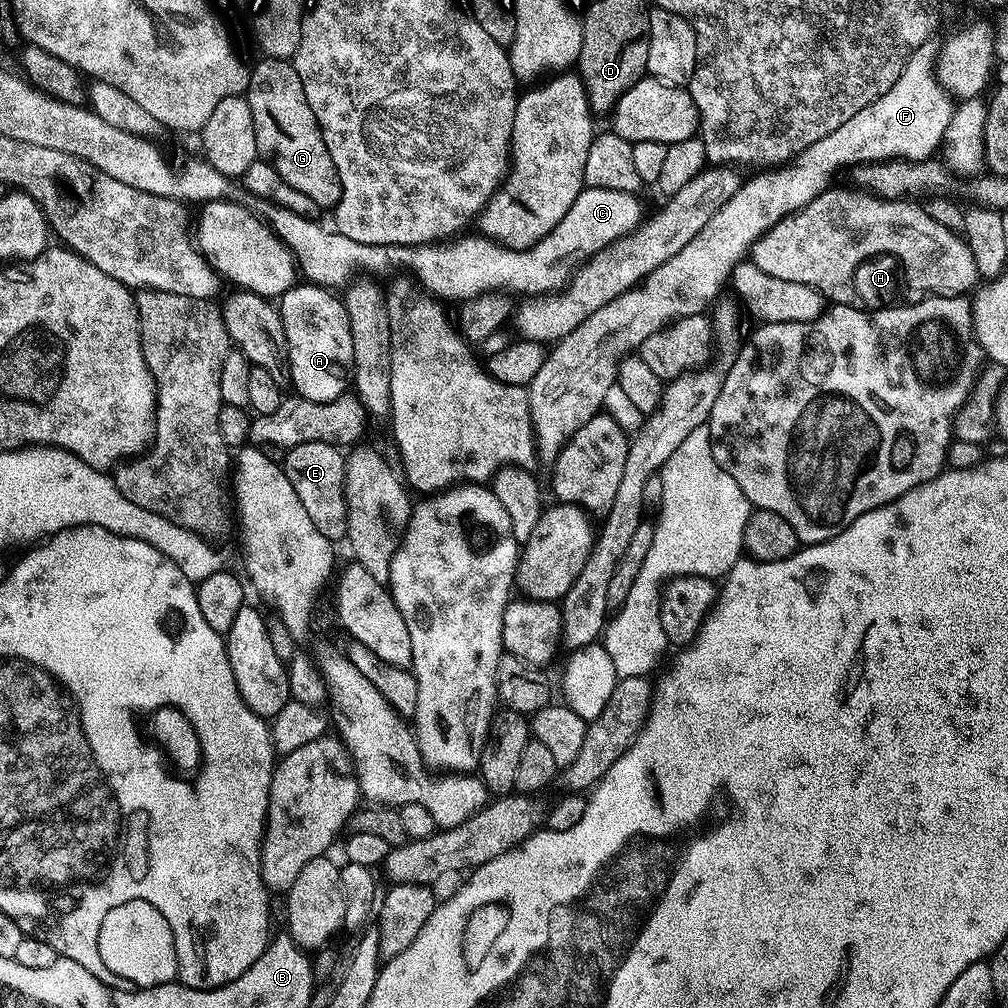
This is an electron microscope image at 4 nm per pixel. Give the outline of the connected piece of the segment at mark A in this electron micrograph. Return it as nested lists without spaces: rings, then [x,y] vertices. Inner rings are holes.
[[[311,282],[297,283],[279,297],[278,307],[288,343],[288,372],[292,376],[291,387],[295,395],[314,402],[330,402],[349,391],[354,362],[354,342],[350,334],[350,318],[346,314],[343,299],[335,291]]]

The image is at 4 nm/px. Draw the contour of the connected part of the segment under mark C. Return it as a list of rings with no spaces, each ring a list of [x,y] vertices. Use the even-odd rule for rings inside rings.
[[[585,187],[578,198],[574,198],[574,206],[562,214],[562,222],[558,222],[558,226],[554,226],[554,230],[550,230],[550,234],[542,237],[532,248],[506,248],[482,234],[477,235],[477,246],[492,252],[492,276],[472,276],[472,268],[468,265],[472,256],[464,249],[463,242],[458,240],[460,238],[451,242],[397,247],[396,260],[408,268],[412,267],[421,280],[419,283],[433,297],[444,302],[463,302],[490,289],[509,290],[514,294],[555,292],[568,283],[581,262],[632,232],[641,223],[640,204],[636,199],[630,192]]]

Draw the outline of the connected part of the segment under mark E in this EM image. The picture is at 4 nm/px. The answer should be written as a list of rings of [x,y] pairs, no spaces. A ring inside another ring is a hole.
[[[306,442],[287,449],[282,465],[286,478],[290,478],[290,486],[294,486],[294,494],[298,494],[306,514],[310,514],[310,522],[318,526],[318,534],[333,542],[343,541],[348,535],[348,511],[344,497],[345,459],[345,453],[337,445]]]

